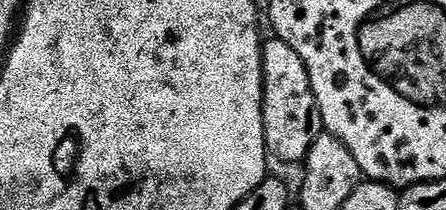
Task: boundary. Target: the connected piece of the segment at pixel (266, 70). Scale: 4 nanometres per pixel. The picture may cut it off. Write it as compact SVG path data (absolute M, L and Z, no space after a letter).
M271 37L263 44L263 124L267 154L272 160L280 159L283 163L302 164L306 160L313 141L321 133L317 97L313 97L313 85L305 69L305 61L297 57L294 49L289 49L285 41Z

